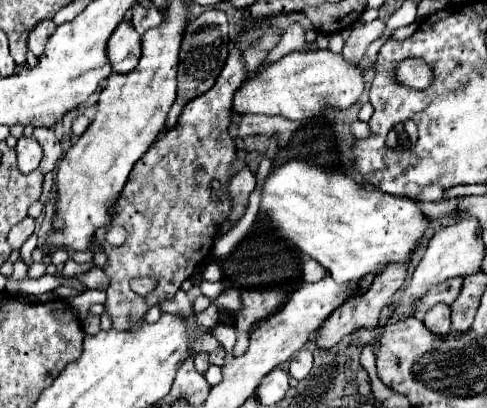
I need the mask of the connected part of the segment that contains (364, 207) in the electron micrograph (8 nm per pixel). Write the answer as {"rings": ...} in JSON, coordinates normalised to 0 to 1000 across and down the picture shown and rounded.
{"rings":[[[624,390],[559,404],[538,449],[530,542],[550,542],[559,566],[567,566],[587,596],[612,605],[624,625],[649,635],[682,669],[686,689],[702,699],[739,689],[756,669],[780,669],[809,640],[838,640],[875,566],[875,532],[846,488],[789,473],[764,453],[735,453],[686,409],[649,409]]]}

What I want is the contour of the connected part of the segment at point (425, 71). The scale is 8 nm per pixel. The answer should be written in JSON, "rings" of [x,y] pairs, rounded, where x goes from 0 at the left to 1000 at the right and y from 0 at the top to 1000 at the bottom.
{"rings":[[[846,145],[846,150],[830,150],[813,169],[813,194],[846,218],[875,218],[887,199],[887,174],[871,150]]]}

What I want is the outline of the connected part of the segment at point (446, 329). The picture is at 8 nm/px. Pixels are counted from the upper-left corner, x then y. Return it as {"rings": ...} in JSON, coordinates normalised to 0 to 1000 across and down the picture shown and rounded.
{"rings":[[[891,748],[879,767],[871,767],[867,787],[887,816],[920,821],[924,816],[924,752],[920,748]]]}

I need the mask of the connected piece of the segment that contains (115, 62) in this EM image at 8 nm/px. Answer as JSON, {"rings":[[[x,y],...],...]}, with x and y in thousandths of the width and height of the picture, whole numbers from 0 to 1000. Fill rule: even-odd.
{"rings":[[[251,51],[222,96],[218,130],[234,179],[271,174],[287,145],[287,86],[275,76],[267,56]]]}

